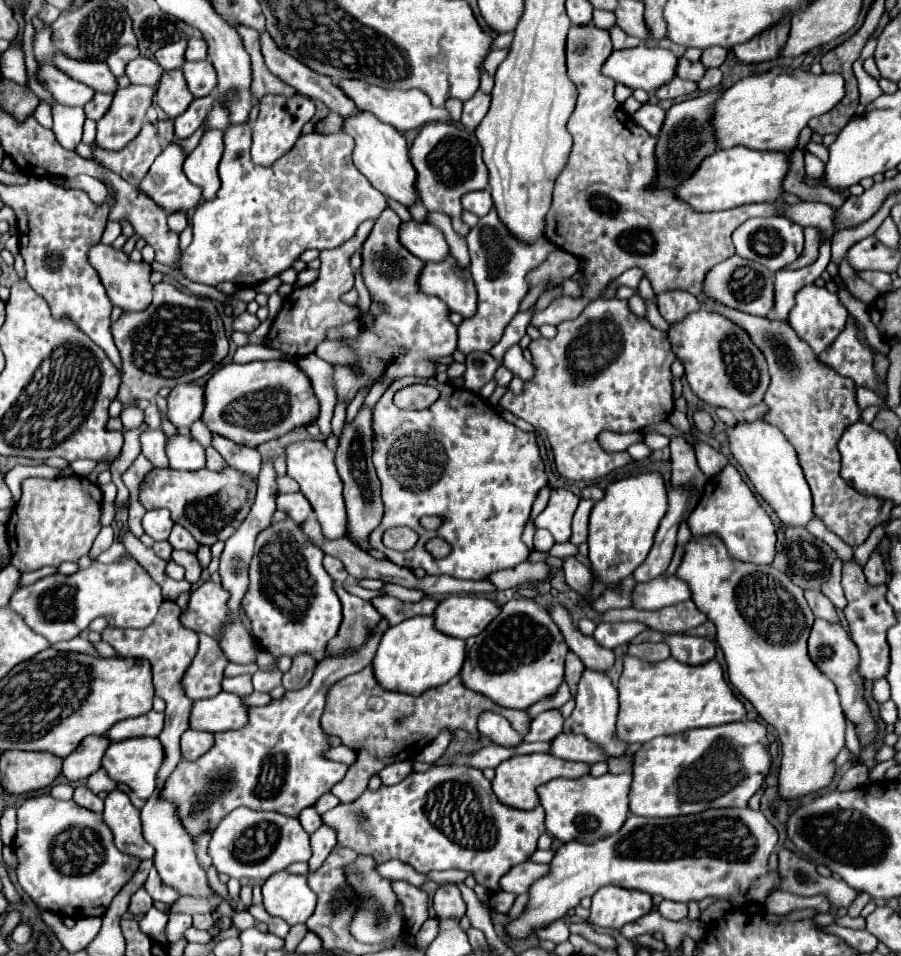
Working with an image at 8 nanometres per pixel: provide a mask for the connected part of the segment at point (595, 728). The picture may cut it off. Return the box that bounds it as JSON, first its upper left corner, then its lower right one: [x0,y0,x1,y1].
[563,669,627,759]

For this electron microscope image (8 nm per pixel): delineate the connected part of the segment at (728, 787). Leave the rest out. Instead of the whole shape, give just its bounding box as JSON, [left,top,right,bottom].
[629,719,771,817]

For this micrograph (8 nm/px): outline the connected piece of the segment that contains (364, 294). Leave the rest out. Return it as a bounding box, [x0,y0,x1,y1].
[355,269,371,317]

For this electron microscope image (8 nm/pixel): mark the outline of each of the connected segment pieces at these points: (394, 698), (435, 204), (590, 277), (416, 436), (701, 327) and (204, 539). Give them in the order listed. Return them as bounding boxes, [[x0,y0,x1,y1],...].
[[321,665,531,803],[409,123,489,237],[531,23,775,329],[369,377,547,579],[669,309,769,411],[139,467,257,545]]

